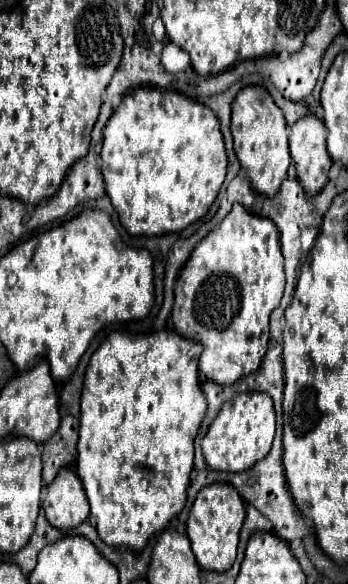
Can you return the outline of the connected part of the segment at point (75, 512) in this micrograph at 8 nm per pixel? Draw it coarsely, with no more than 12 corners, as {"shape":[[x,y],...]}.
{"shape":[[76,471],[48,485],[42,507],[50,525],[70,531],[90,509]]}

